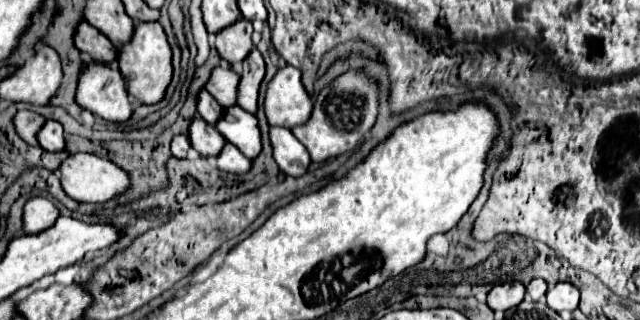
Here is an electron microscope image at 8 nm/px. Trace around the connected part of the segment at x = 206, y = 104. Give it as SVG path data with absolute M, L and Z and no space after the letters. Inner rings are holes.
M202 89L198 95L198 113L206 123L216 125L218 119L224 115L224 107L220 107L218 101L214 101L214 97L210 97L210 93Z

